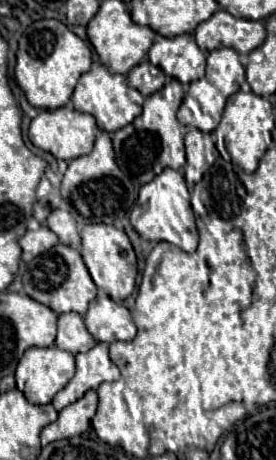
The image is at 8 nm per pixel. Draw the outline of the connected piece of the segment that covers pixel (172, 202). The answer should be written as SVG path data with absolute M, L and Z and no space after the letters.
M164 169L156 179L142 185L138 201L130 211L130 223L146 241L168 241L186 253L194 253L198 245L198 229L184 175L174 169Z

